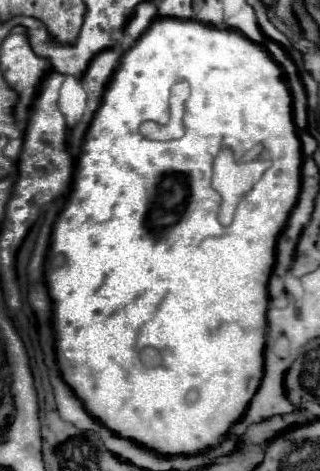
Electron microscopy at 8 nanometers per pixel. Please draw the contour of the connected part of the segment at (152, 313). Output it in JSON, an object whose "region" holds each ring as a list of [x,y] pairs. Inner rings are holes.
{"region":[[[158,17],[154,23],[142,33],[142,37],[124,53],[118,69],[98,111],[94,113],[92,125],[88,127],[86,141],[82,145],[82,155],[76,167],[74,191],[68,199],[68,205],[58,215],[58,221],[52,229],[52,245],[50,245],[50,263],[46,267],[48,291],[54,303],[54,329],[56,329],[56,355],[60,363],[62,377],[68,385],[72,385],[74,393],[88,405],[90,413],[96,413],[108,429],[116,429],[120,437],[136,437],[136,441],[144,441],[144,445],[156,445],[156,449],[164,449],[164,453],[198,453],[200,449],[208,449],[208,445],[216,445],[224,433],[228,433],[232,421],[244,413],[248,401],[254,397],[260,377],[264,371],[264,343],[266,343],[266,307],[268,307],[268,279],[274,265],[274,247],[276,235],[284,227],[288,213],[292,211],[298,193],[300,193],[300,167],[302,167],[302,149],[296,137],[296,127],[292,121],[292,93],[284,81],[282,67],[272,59],[272,55],[244,37],[234,29],[216,29],[202,21],[192,19],[176,19],[176,17]],[[186,79],[190,83],[190,97],[186,101],[186,133],[180,139],[172,141],[150,141],[138,133],[138,125],[144,121],[168,121],[168,97],[170,87],[178,81]],[[264,143],[270,151],[272,169],[268,169],[258,185],[244,195],[240,205],[230,215],[230,221],[220,221],[222,213],[222,197],[210,187],[212,179],[212,161],[222,149],[222,145],[230,145],[234,151],[248,151],[250,145]]]}

